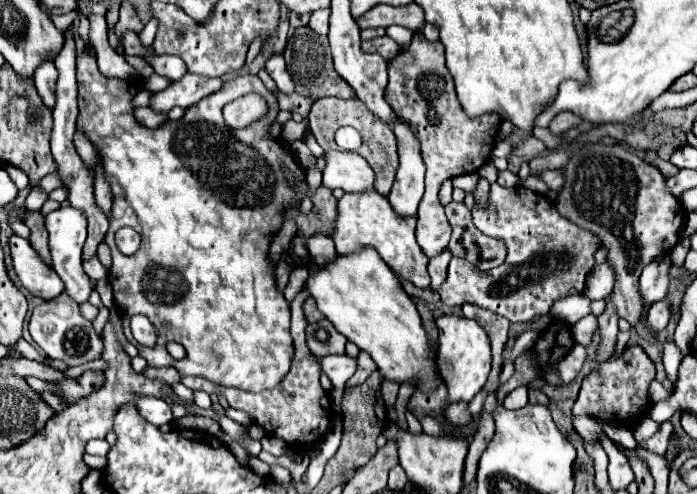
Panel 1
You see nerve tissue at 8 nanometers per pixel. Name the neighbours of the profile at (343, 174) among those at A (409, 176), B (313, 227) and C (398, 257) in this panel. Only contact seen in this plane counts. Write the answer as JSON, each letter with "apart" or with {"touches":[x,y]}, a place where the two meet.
{"A":"apart","B":{"touches":[327,187]},"C":{"touches":[358,192]}}

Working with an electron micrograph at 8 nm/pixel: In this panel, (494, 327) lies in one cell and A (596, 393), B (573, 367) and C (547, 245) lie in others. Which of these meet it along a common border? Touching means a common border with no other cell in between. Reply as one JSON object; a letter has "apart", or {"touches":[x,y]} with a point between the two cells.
{"A":"apart","B":"apart","C":{"touches":[488,309]}}

